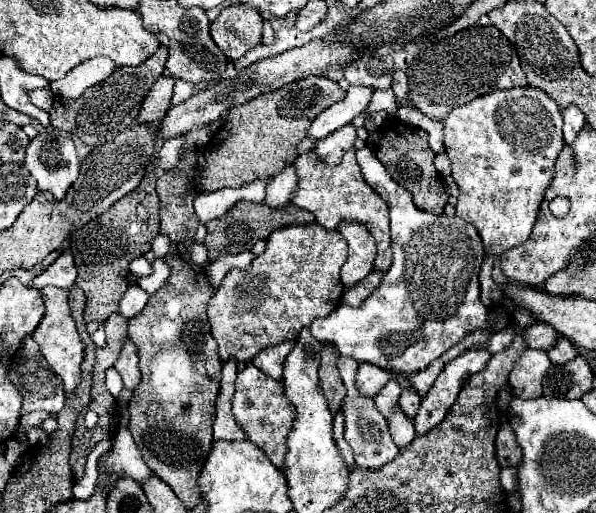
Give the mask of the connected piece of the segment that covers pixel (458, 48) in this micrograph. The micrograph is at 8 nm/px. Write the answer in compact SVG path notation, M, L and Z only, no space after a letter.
M473 26L453 36L429 42L407 68L407 78L407 98L433 120L445 120L455 106L493 90L527 86L515 46L495 26Z

